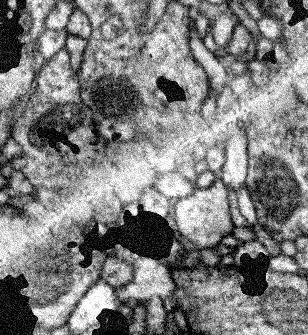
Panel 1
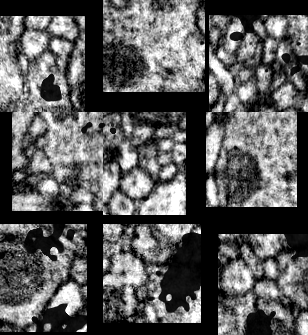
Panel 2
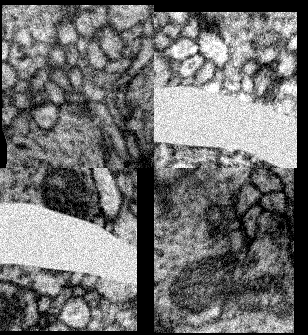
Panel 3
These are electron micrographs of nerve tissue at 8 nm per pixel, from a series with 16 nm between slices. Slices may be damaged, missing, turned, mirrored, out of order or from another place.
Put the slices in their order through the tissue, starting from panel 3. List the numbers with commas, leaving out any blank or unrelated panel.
3, 2, 1

